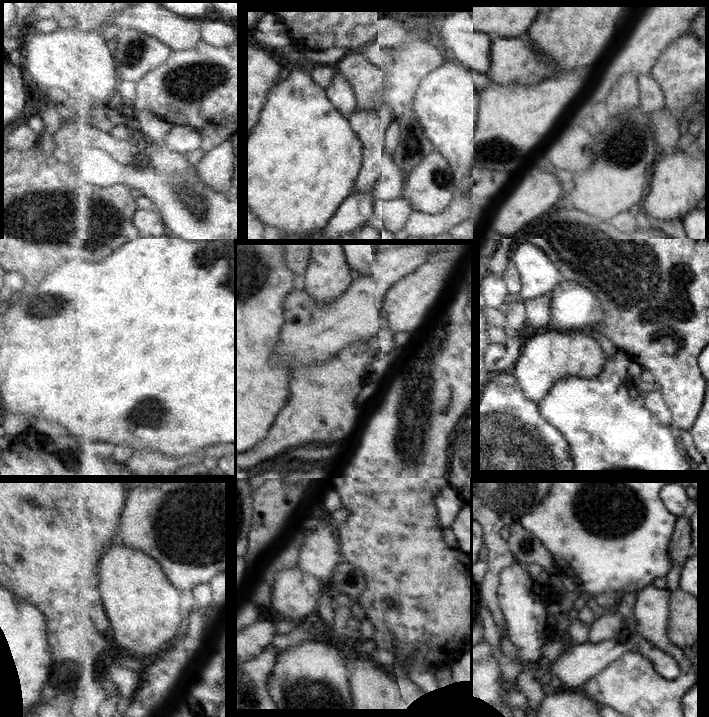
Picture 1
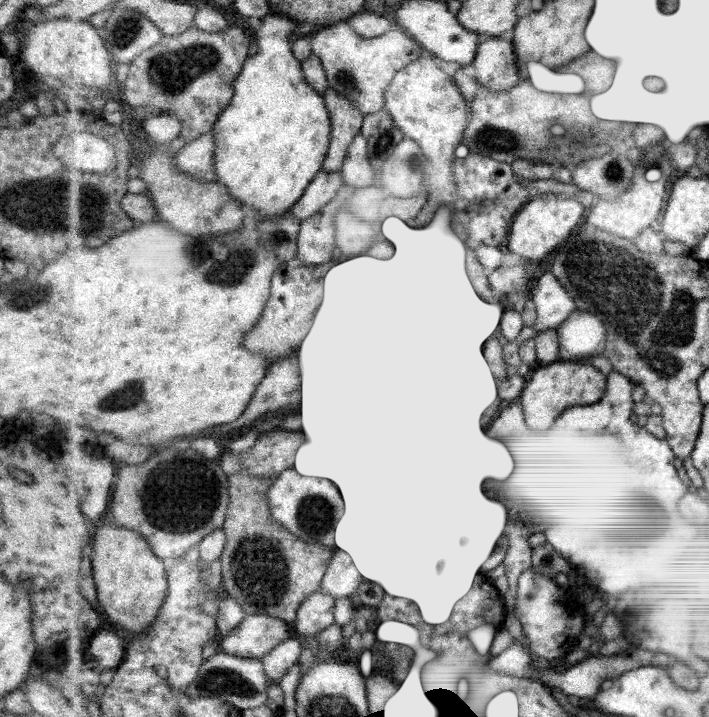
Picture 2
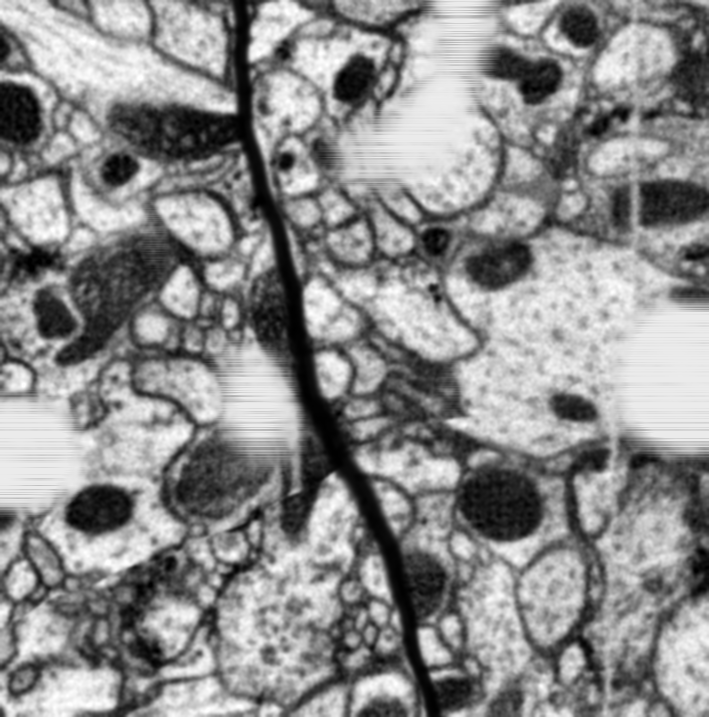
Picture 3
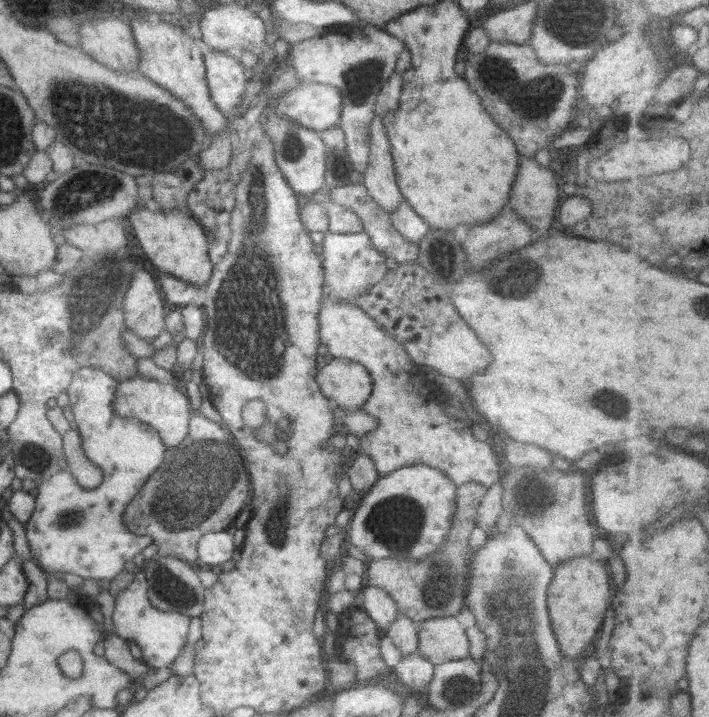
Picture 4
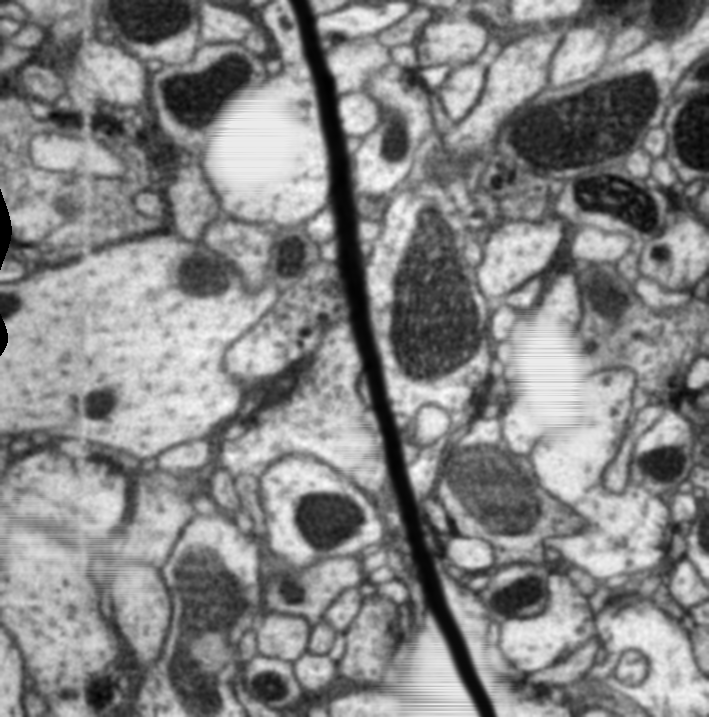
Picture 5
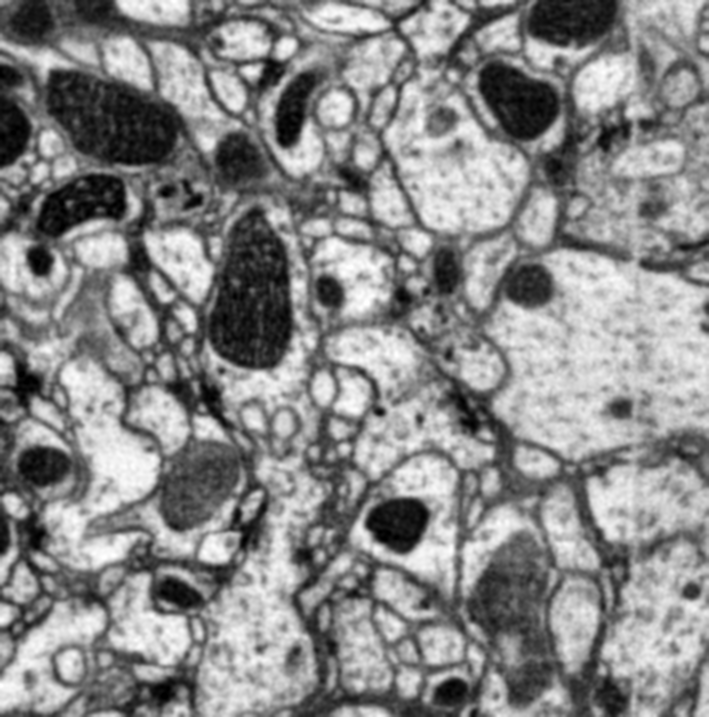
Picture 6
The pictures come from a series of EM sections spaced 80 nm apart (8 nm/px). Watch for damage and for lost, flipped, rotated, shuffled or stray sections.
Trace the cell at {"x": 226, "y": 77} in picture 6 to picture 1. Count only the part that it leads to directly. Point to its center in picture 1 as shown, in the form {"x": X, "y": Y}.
{"x": 516, "y": 62}

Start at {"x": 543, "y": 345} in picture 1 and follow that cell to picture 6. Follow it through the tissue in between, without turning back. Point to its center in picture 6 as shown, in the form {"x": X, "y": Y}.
{"x": 153, "y": 408}

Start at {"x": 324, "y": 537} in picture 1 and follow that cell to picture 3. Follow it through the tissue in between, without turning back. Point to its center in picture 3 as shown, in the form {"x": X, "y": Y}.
{"x": 376, "y": 580}

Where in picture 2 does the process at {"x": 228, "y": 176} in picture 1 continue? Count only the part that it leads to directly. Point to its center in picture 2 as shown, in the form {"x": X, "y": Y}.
{"x": 198, "y": 159}

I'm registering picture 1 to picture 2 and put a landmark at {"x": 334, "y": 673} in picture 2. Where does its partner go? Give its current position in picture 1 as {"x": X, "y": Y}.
{"x": 316, "y": 664}

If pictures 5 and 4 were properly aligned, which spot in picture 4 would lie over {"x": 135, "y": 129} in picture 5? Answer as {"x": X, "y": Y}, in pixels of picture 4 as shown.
{"x": 587, "y": 133}

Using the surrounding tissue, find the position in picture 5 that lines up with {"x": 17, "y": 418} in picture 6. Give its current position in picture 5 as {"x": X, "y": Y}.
{"x": 684, "y": 420}

